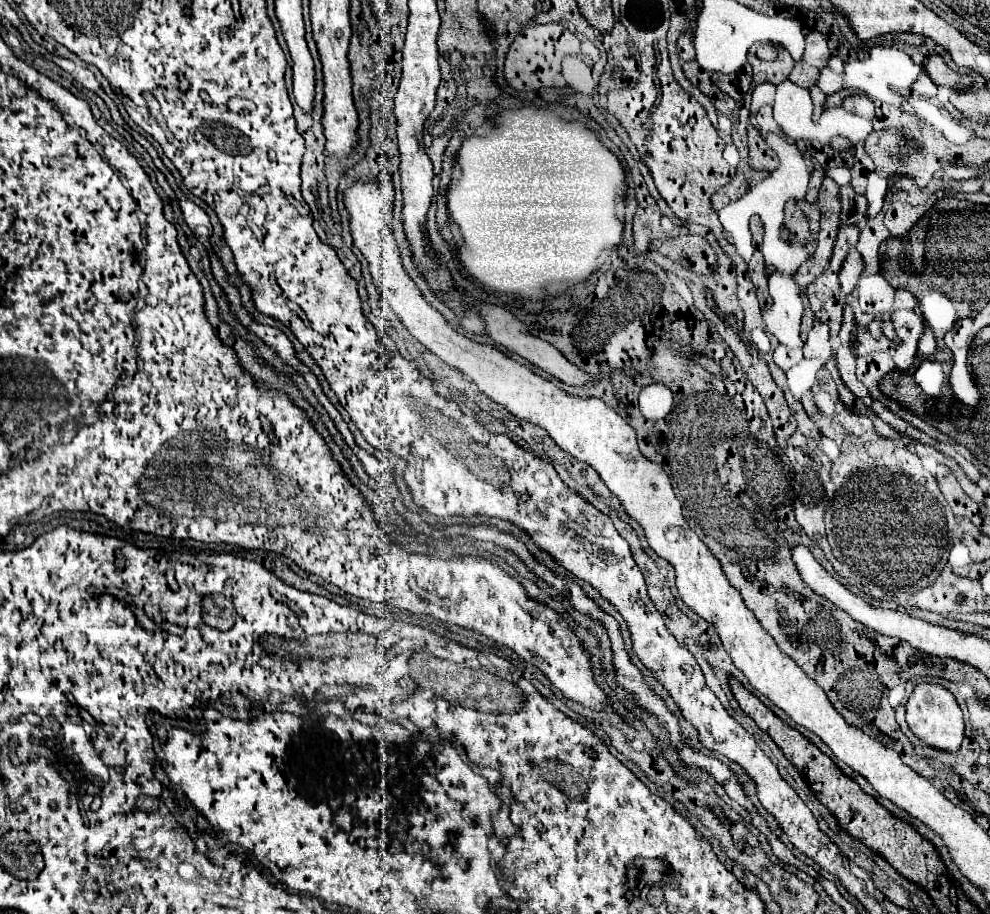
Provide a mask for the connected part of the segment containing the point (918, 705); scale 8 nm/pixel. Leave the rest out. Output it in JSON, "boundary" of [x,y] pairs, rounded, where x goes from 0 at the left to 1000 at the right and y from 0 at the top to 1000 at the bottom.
{"boundary":[[[930,747],[924,752],[918,769],[916,769],[916,793],[918,798],[938,817],[963,824],[971,817],[973,811],[973,780],[965,767],[965,763],[951,749]]]}

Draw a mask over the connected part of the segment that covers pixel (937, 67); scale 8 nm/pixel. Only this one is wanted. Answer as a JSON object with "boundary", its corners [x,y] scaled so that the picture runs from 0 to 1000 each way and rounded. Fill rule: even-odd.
{"boundary":[[[940,58],[940,60],[936,62],[936,67],[934,67],[932,73],[934,73],[934,80],[940,84],[940,89],[942,89],[944,93],[951,93],[951,95],[977,97],[977,95],[983,91],[983,86],[981,86],[979,82],[969,82],[969,80],[965,80],[963,75],[959,75],[959,73],[953,69],[951,60],[946,60],[946,58]]]}

